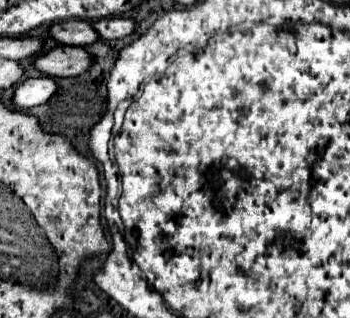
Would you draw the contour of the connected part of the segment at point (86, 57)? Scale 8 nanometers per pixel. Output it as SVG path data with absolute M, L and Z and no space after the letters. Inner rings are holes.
M59 45L35 61L35 67L51 77L75 77L91 69L95 57L83 47Z

